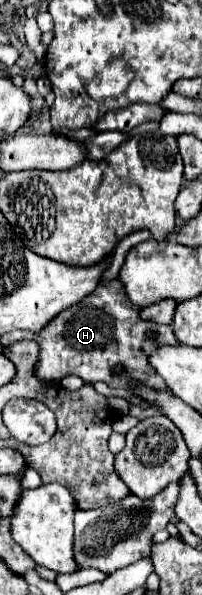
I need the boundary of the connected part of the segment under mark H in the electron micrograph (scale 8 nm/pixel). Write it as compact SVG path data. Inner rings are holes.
M119 280L99 282L99 286L79 304L75 304L75 308L59 312L59 316L55 316L55 320L51 320L51 324L47 324L43 332L29 334L29 338L33 338L41 348L35 374L47 382L59 382L61 378L75 374L85 382L93 384L101 380L111 388L125 388L127 382L135 378L145 382L147 386L165 388L159 374L147 364L147 356L159 344L177 344L177 338L171 326L159 326L141 320L139 310L141 308L131 304ZM147 332L153 332L155 338L151 340ZM119 364L123 372L113 374Z

